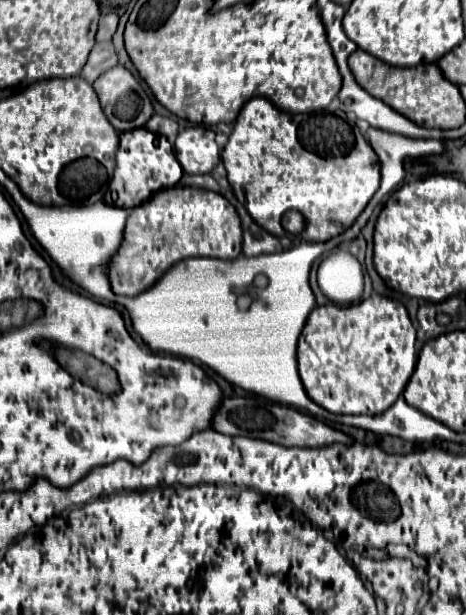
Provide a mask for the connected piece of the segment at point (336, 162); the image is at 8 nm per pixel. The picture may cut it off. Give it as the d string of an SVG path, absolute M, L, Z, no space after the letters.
M253 97L239 113L233 133L221 159L227 169L227 179L235 193L245 197L245 209L255 217L263 229L275 237L283 237L285 229L281 227L281 217L285 211L295 209L305 217L303 239L305 241L329 241L331 237L349 229L365 209L373 193L379 189L379 159L371 145L359 139L355 145L355 135L349 123L331 113L313 113L313 115L293 115L279 111L271 101L263 97Z

